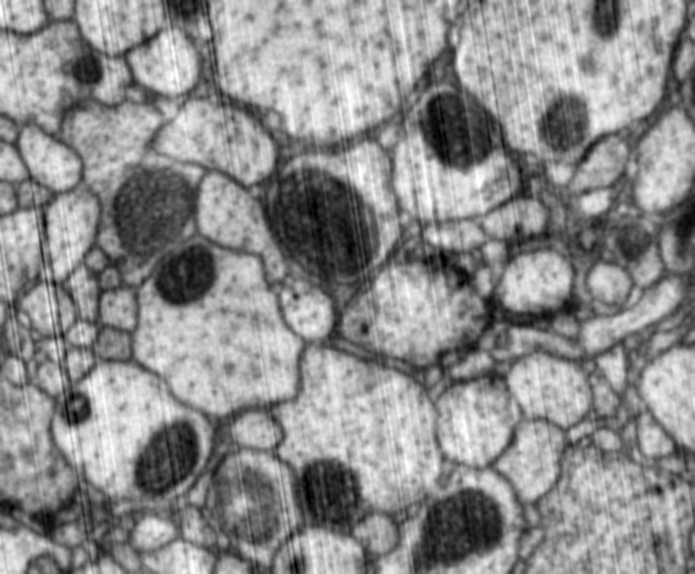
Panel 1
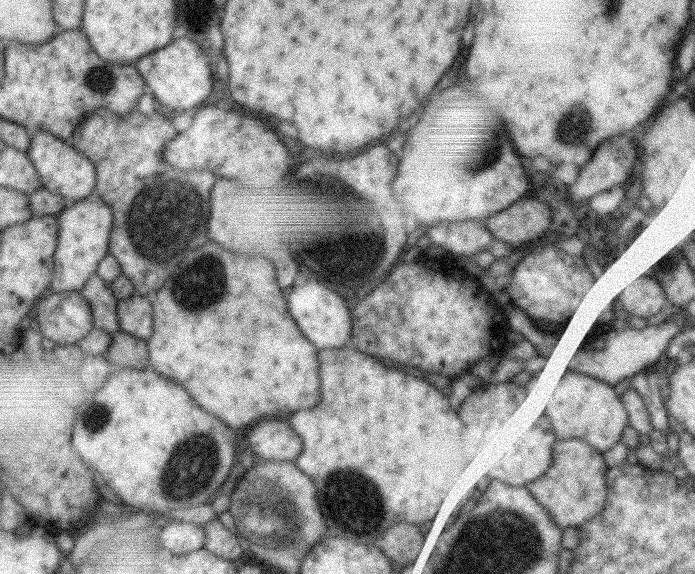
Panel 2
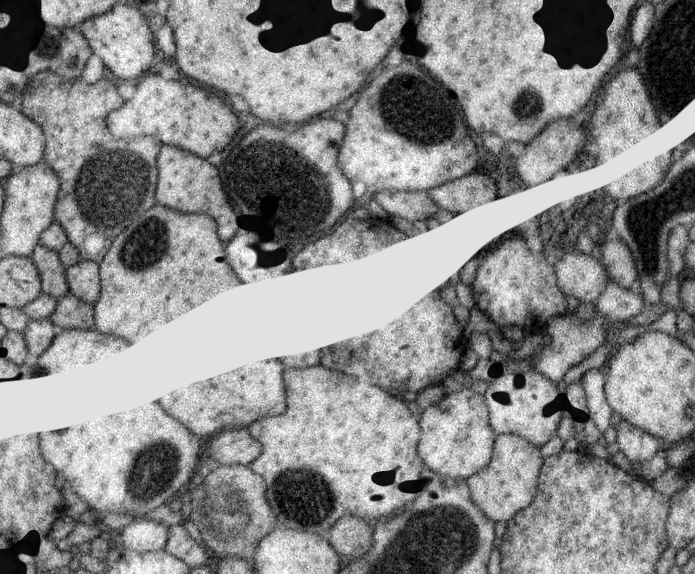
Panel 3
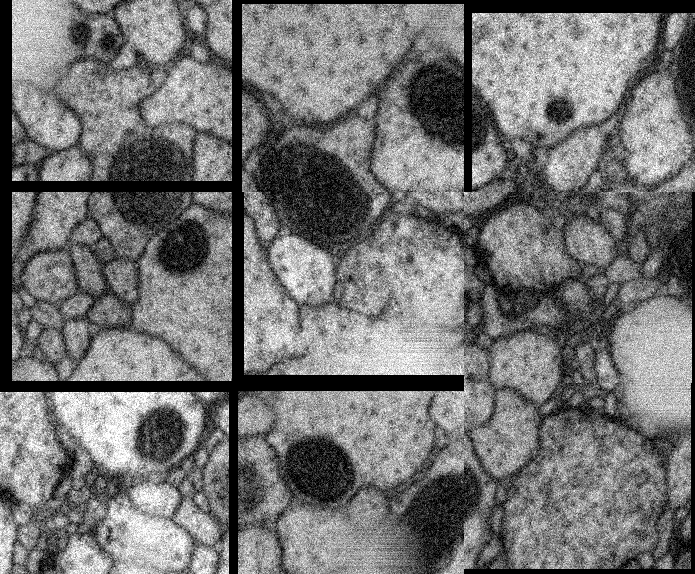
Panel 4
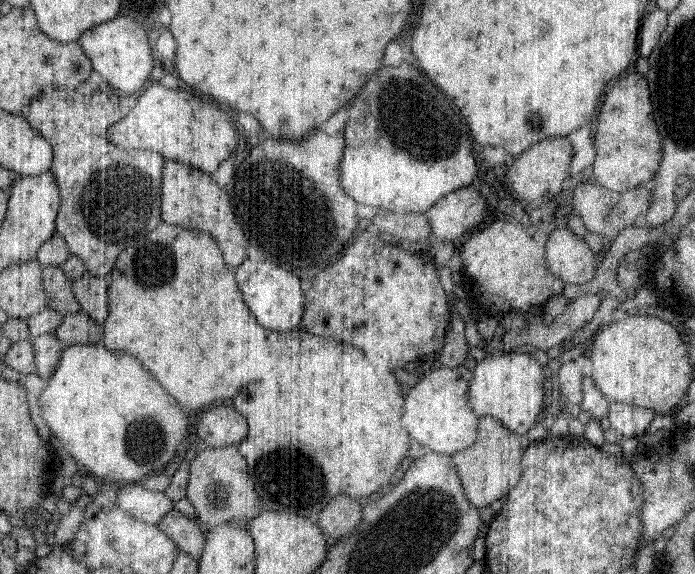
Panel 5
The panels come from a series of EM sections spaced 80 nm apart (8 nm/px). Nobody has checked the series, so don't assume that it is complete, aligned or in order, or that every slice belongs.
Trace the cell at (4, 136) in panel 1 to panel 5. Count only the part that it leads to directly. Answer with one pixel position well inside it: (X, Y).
(6, 63)

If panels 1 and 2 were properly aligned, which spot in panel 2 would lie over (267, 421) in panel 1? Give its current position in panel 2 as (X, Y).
(287, 431)

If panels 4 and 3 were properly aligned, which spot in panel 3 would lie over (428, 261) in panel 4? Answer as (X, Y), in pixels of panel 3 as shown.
(411, 318)

